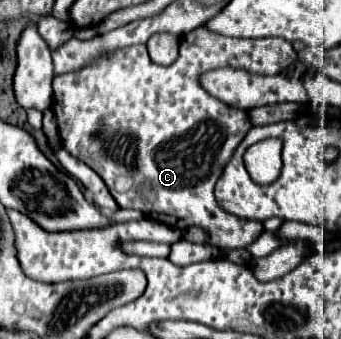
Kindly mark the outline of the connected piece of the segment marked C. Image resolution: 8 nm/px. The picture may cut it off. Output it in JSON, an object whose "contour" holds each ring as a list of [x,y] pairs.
{"contour":[[[198,26],[182,36],[180,56],[170,66],[154,64],[148,56],[146,44],[138,44],[118,50],[90,68],[56,76],[52,110],[58,118],[64,148],[88,164],[106,182],[120,208],[140,210],[148,218],[178,230],[200,226],[210,234],[212,246],[224,252],[238,250],[252,244],[264,232],[264,226],[258,220],[238,220],[238,216],[222,212],[214,200],[214,186],[234,148],[242,142],[242,136],[246,136],[246,132],[254,126],[248,110],[234,108],[214,96],[208,96],[200,84],[200,76],[216,68],[238,68],[250,74],[276,76],[296,62],[296,58],[292,44],[282,38],[228,38],[208,30],[206,26]]]}

